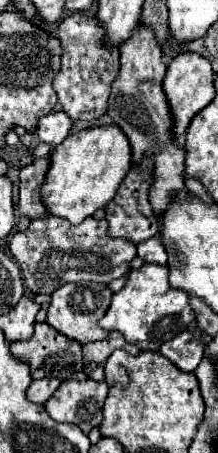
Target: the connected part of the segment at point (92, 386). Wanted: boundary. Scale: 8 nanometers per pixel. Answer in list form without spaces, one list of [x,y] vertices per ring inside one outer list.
[[[91,378],[83,382],[67,380],[55,390],[53,398],[49,398],[45,410],[55,422],[77,424],[85,434],[89,434],[91,428],[101,424],[107,392],[107,382],[95,382]]]

